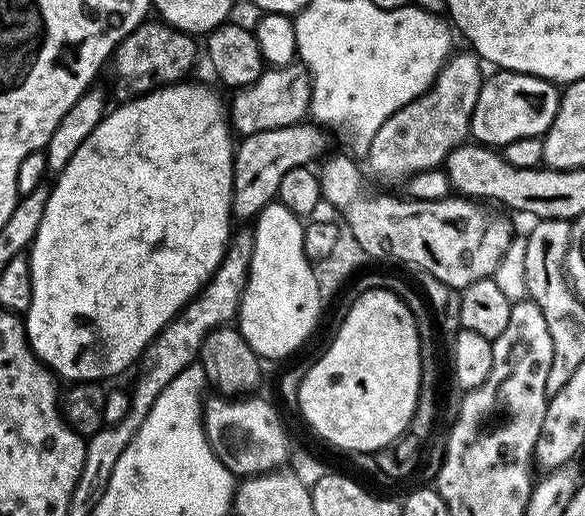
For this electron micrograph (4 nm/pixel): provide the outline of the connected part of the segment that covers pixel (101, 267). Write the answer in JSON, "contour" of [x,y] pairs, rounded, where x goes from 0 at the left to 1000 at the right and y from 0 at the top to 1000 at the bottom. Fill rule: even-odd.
{"contour":[[[304,159],[289,163],[282,171],[267,171],[262,178],[253,178],[248,186],[236,186],[231,194],[217,194],[202,200],[200,211],[188,215],[174,225],[169,244],[162,244],[162,252],[156,252],[156,260],[149,260],[149,275],[142,275],[142,283],[135,283],[135,291],[128,291],[128,298],[121,298],[121,314],[115,314],[115,322],[106,333],[96,335],[94,347],[89,351],[84,382],[80,384],[80,407],[74,407],[74,430],[67,430],[67,453],[60,453],[56,471],[46,483],[50,498],[50,514],[53,516],[53,593],[39,609],[43,622],[43,645],[50,657],[53,678],[63,690],[72,705],[79,705],[106,738],[137,740],[142,736],[162,736],[168,740],[185,738],[185,729],[200,729],[212,713],[221,713],[236,703],[243,696],[244,684],[262,659],[279,638],[289,630],[303,609],[316,599],[316,591],[333,576],[342,574],[350,548],[362,539],[368,523],[378,514],[378,502],[385,496],[385,484],[391,477],[391,461],[395,455],[395,428],[398,426],[398,297],[402,293],[402,258],[395,246],[393,227],[388,223],[388,202],[376,194],[361,172],[350,163],[323,163],[325,159]]]}

